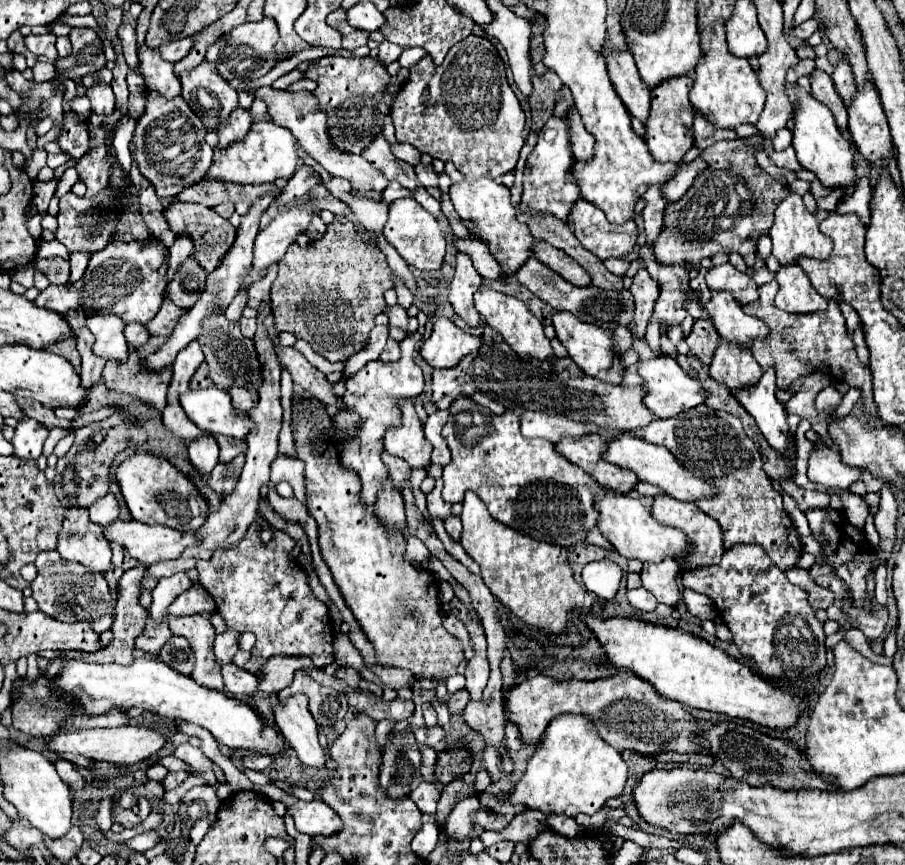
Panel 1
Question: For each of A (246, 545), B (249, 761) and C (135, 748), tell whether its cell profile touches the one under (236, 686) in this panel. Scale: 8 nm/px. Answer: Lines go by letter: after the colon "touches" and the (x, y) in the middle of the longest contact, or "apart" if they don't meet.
A: touches (249, 671)
B: apart
C: apart

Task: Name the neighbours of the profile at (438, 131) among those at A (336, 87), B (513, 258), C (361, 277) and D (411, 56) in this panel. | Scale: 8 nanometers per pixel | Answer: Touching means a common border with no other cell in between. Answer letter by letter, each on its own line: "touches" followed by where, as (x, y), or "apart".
A: touches (392, 104)
B: touches (481, 177)
C: apart
D: touches (417, 61)

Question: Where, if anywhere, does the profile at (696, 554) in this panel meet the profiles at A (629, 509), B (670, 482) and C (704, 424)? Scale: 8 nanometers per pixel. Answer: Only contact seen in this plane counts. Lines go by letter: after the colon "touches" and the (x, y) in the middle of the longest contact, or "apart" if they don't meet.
A: touches (678, 529)
B: touches (679, 499)
C: touches (715, 522)

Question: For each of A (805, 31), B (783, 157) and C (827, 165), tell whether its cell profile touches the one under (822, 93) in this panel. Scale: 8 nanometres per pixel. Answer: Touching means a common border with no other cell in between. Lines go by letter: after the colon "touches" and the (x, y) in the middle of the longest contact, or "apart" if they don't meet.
A: apart
B: apart
C: touches (830, 111)

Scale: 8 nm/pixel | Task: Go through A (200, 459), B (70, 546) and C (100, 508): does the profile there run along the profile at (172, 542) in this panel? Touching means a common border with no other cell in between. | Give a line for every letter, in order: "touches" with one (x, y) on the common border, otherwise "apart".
A: apart
B: touches (104, 536)
C: touches (110, 522)

